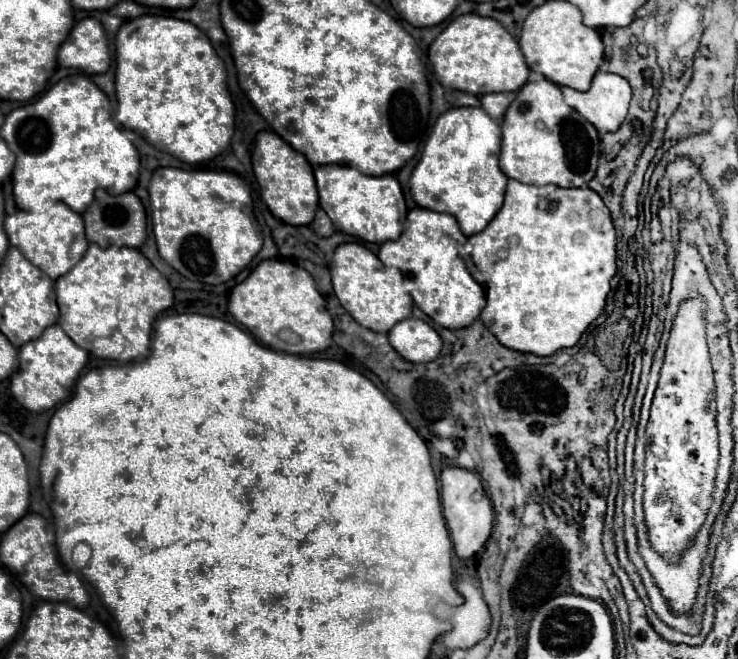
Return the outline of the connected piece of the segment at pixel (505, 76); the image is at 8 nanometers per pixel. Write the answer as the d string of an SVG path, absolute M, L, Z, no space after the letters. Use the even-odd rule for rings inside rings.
M477 13L459 15L447 29L431 43L429 61L435 77L443 87L467 91L473 95L485 93L513 93L519 91L529 77L529 67L517 41L495 19Z

